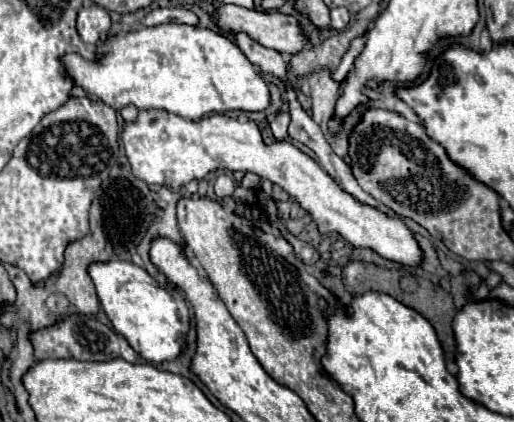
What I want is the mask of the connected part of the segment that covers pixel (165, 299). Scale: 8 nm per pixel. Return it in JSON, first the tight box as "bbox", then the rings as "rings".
{"bbox":[88,261,190,363],"rings":[[[126,261],[92,263],[88,271],[96,285],[102,309],[110,317],[114,329],[128,339],[130,347],[138,351],[142,359],[162,363],[172,361],[182,353],[190,327],[182,321],[170,287],[158,283],[152,275],[146,273],[146,269]]]}

